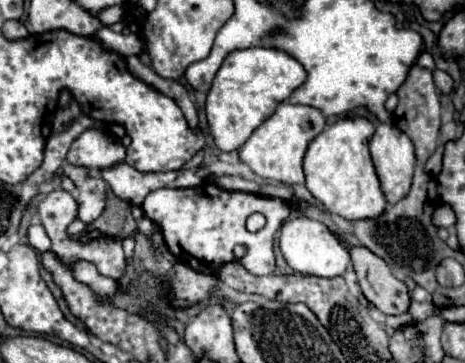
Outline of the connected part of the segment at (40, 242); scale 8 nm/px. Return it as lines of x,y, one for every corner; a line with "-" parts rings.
30,226
28,228
28,240
30,240
30,246
40,250
40,252
50,252
52,250
52,242
46,236
42,226

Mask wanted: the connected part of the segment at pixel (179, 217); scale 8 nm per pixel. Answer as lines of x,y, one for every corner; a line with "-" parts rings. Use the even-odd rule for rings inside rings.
202,184
198,188
154,190
144,200
144,216
162,228
168,250
186,266
196,272
216,274
218,268
232,260
232,248
236,244
246,246
242,264
256,276
274,272
274,234
282,222
290,216
292,208
282,198
250,196
246,192
226,192
214,184
-
254,212
266,216
266,226
258,234
250,234
244,226
246,218

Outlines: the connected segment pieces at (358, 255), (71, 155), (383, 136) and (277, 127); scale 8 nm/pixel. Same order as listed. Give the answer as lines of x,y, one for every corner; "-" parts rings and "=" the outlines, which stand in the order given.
346,244
346,248
350,250
350,256
352,256
352,262
354,262
354,270
356,270
356,276
358,276
358,284
364,292
364,296
384,314
404,314
410,310
410,294
408,294
408,288
404,282
400,282
398,278
394,278
394,274
390,272
388,264
374,256
374,252
370,252
368,248
352,248
350,244
=
92,128
82,132
82,136
78,136
72,142
66,160
74,166
90,170
92,174
98,174
106,168
122,164
124,158
126,158
126,148
120,144
116,136
=
378,124
376,132
370,140
370,154
372,154
372,162
374,162
386,202
396,204
398,200
402,200
406,196
406,192
410,190
410,184
412,184
412,172
414,172
414,164
416,164
412,140
406,136
406,132
402,132
394,124
=
280,102
276,112
266,118
240,148
240,160
250,166
250,170
264,178
284,184
304,184
302,158
308,144
326,128
324,116
310,106
296,106
290,102

